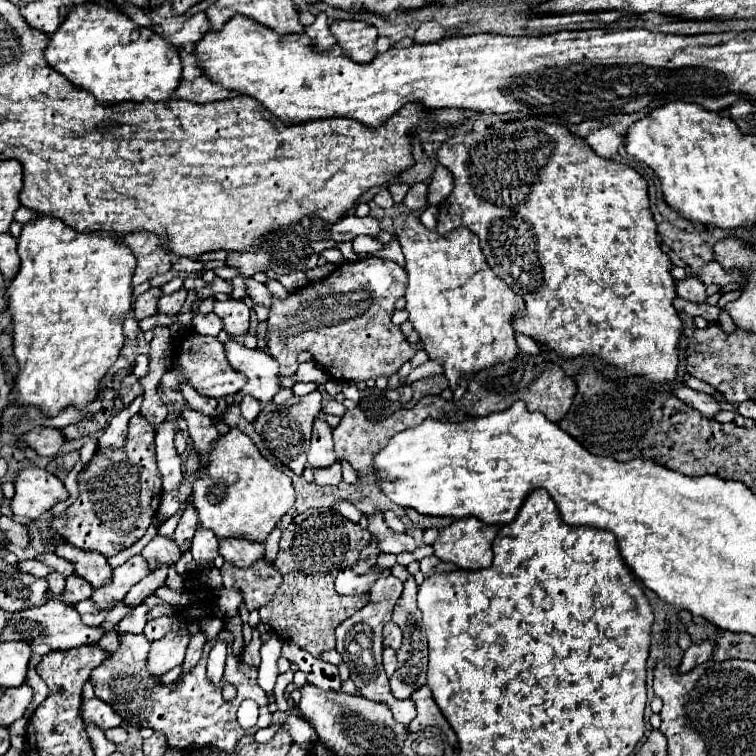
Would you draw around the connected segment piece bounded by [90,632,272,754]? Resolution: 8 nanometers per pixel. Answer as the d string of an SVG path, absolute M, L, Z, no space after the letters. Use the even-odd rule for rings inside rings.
M118 632L120 646L114 654L110 654L98 668L92 670L90 682L94 684L96 698L110 704L114 712L122 716L122 720L130 726L138 728L152 728L162 730L166 734L168 746L178 750L198 750L204 746L218 748L224 754L232 754L236 750L236 744L242 736L250 734L250 730L244 730L236 720L236 710L242 700L254 700L260 706L260 718L270 718L272 714L266 708L266 694L258 686L256 676L258 670L248 666L244 660L236 658L232 654L232 634L220 632L218 636L230 636L230 680L234 686L238 686L238 696L232 702L222 700L220 696L220 684L212 684L206 676L206 656L210 650L210 642L204 646L204 654L200 662L184 674L184 678L178 678L176 684L160 684L160 678L152 676L146 666L146 658L150 652L150 640L144 634L130 634L130 632Z

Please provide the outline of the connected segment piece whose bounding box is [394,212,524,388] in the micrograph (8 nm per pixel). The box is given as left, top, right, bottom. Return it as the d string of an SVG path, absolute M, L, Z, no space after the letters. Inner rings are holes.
M412 212L394 220L394 234L406 256L408 288L404 298L410 322L420 334L430 360L444 364L450 388L456 388L458 380L470 372L512 360L518 350L512 314L524 308L524 300L486 264L476 234L468 228L456 228L448 236L440 236L428 230Z

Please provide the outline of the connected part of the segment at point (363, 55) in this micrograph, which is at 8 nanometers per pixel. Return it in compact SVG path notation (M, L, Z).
M334 20L330 30L338 38L338 44L348 58L356 62L372 62L374 56L378 54L376 52L378 32L374 26L354 20Z

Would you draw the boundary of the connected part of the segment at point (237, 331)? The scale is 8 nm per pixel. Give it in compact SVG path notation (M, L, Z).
M214 300L214 314L220 316L224 330L230 336L240 336L248 332L250 308L242 300Z

